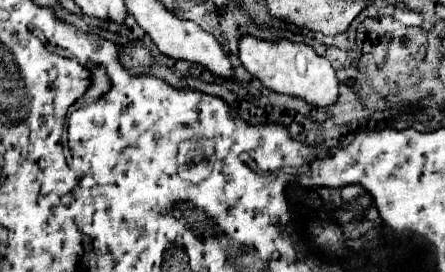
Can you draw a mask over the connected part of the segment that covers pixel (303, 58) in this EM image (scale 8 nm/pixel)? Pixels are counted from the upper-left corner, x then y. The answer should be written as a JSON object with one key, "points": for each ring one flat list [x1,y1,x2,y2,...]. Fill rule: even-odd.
{"points":[[243,36,239,40,239,60,267,90,277,94,287,94,305,100,311,106,333,106,339,98,339,80,327,58,315,54,307,44,297,44,289,40,265,42,253,36]]}

